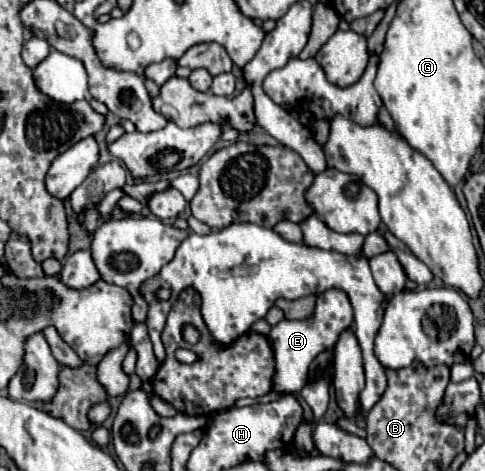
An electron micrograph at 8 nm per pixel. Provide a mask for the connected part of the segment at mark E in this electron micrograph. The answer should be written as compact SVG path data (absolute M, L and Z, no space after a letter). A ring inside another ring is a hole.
M329 289L317 295L317 305L311 317L303 321L289 321L289 319L279 321L269 333L269 341L275 353L273 391L275 393L299 393L307 385L311 361L319 353L331 351L337 345L339 335L347 331L351 325L353 325L353 309L351 309L347 295L339 289Z

